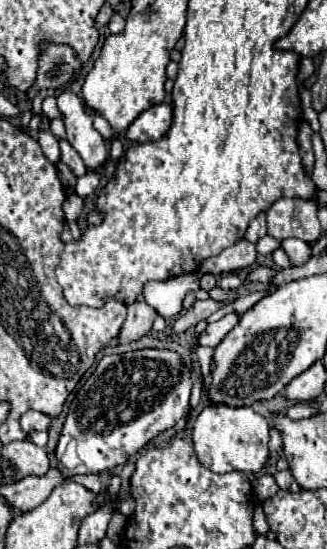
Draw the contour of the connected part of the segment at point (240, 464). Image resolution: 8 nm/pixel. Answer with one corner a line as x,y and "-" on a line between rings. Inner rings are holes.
209,405
201,411
193,427
193,445
199,461
213,473
243,471
257,473
269,459
269,423
251,407

